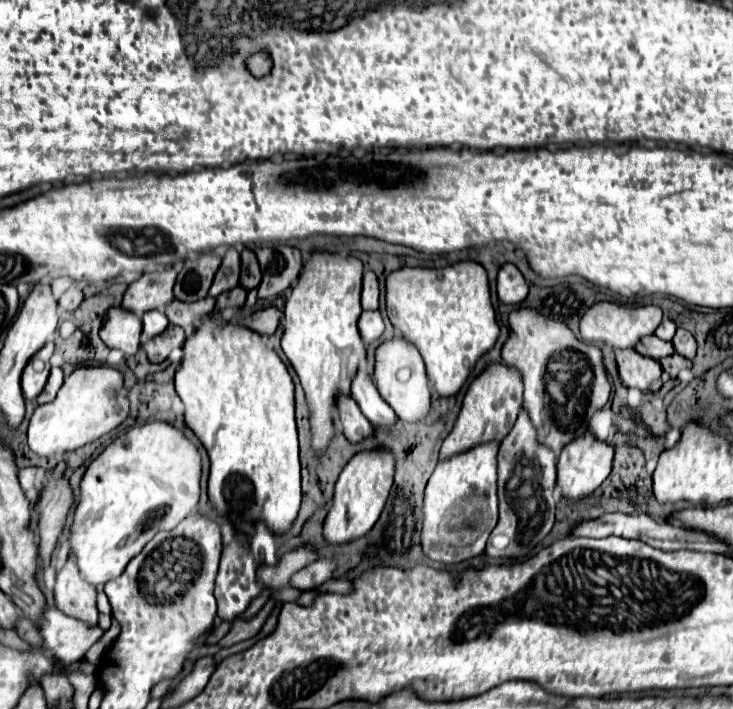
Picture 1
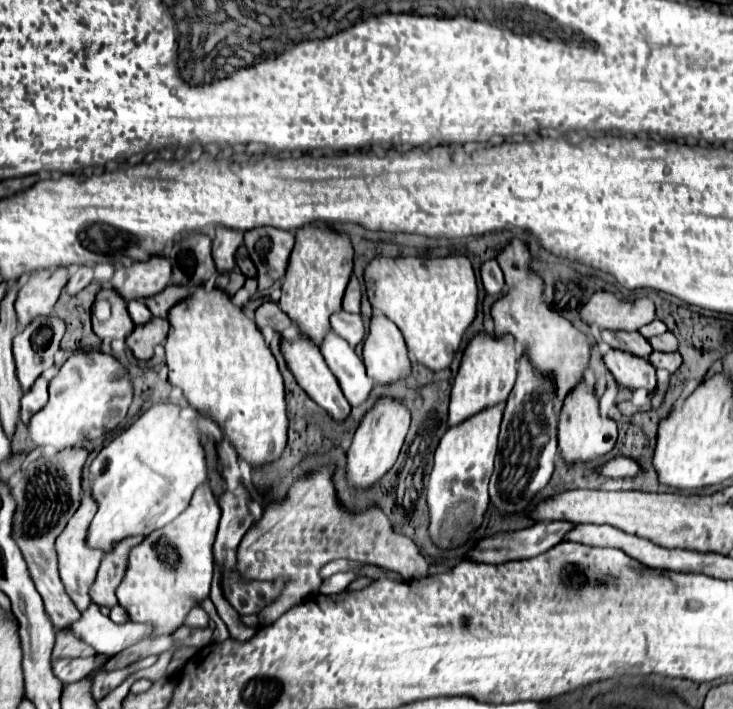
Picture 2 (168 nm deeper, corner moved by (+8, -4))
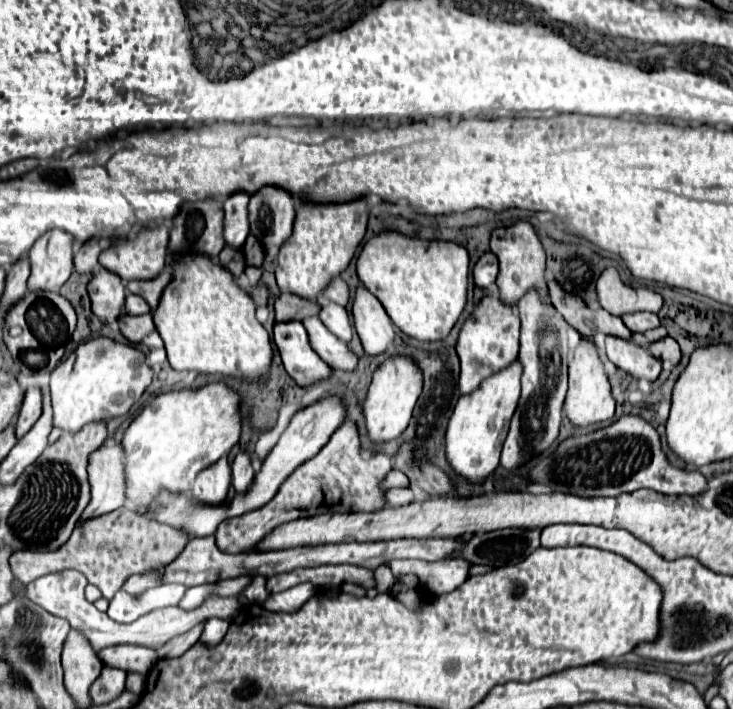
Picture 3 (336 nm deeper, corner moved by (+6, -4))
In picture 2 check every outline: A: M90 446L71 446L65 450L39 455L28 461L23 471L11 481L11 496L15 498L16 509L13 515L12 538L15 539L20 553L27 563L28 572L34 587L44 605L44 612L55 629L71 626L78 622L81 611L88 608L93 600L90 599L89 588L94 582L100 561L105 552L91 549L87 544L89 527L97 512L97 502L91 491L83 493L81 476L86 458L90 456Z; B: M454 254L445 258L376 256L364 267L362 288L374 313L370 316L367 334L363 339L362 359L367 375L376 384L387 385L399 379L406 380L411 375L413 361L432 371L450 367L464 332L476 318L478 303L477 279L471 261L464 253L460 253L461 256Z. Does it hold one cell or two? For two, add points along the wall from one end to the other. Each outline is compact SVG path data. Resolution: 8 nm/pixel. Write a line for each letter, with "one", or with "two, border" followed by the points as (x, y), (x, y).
A: two, border (83, 493), (79, 505), (54, 541), (61, 582), (68, 596), (81, 610)
B: two, border (374, 312), (383, 313), (399, 330), (405, 342), (408, 357), (412, 361)

